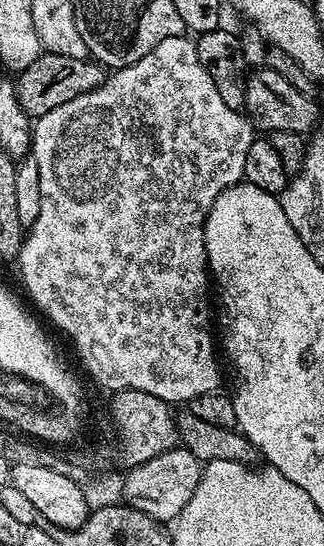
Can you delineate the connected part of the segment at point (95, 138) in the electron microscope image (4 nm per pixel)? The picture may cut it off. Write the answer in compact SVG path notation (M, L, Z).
M186 35L157 42L157 46L153 46L145 58L127 64L124 68L114 69L96 89L73 98L73 102L57 106L57 110L49 110L49 114L34 121L30 155L35 157L41 182L41 210L26 229L23 244L19 247L17 265L19 264L23 284L27 287L32 302L75 343L75 348L83 359L84 370L101 387L111 388L112 393L126 388L145 390L145 394L153 394L172 406L186 405L197 398L197 394L220 391L219 364L215 361L217 340L216 337L215 340L211 337L213 300L212 297L211 300L207 297L209 273L203 227L216 198L229 186L243 180L245 153L249 151L252 139L251 121L243 112L234 112L225 106L217 86L213 86L213 78L209 78L205 66L201 66L201 58L197 58L195 40Z

